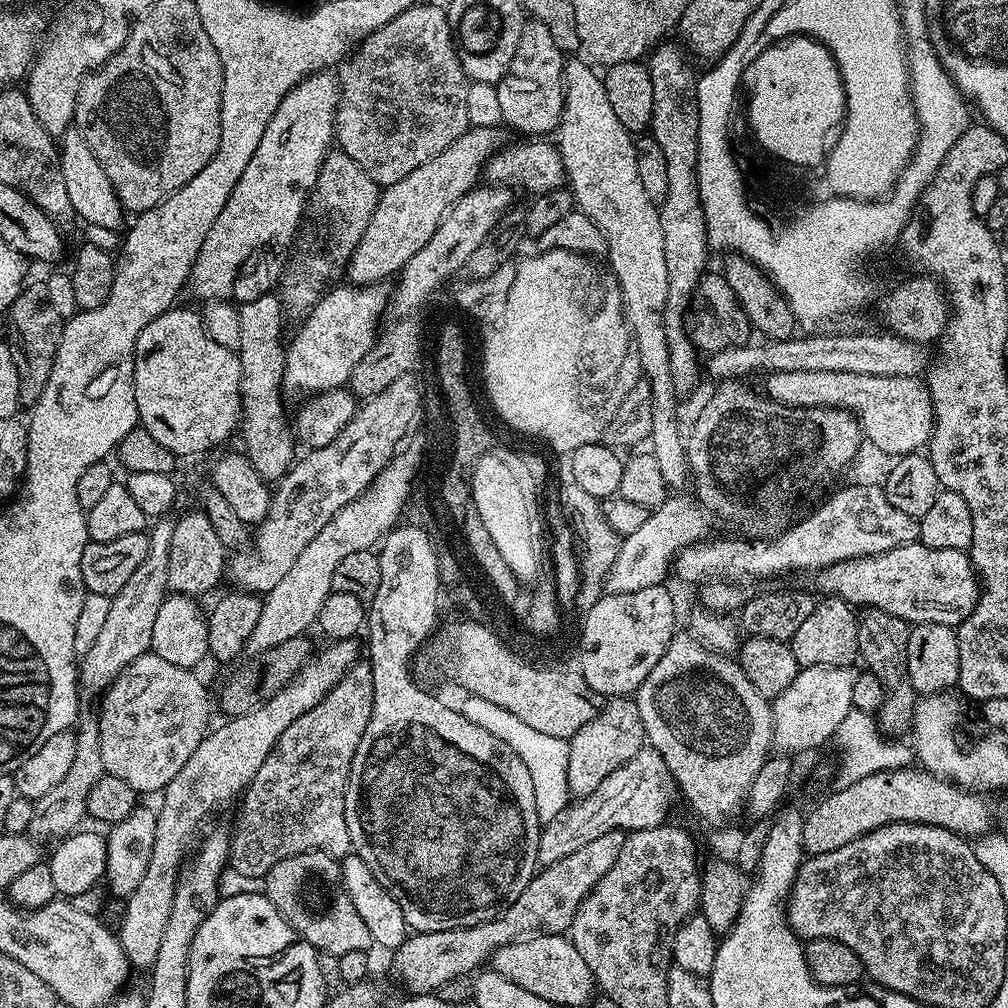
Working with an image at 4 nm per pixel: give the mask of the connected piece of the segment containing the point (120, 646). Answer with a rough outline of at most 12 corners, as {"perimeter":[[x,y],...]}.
{"perimeter":[[171,519],[112,597],[78,664],[85,693],[103,693],[150,651],[168,586]]}

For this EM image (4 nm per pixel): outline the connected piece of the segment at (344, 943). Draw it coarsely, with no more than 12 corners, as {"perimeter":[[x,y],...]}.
{"perimeter":[[324,852],[282,858],[264,892],[317,952],[373,947]]}

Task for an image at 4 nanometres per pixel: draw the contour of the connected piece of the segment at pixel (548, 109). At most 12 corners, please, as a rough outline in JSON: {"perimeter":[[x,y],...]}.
{"perimeter":[[525,19],[496,85],[503,123],[528,138],[555,133],[565,53]]}

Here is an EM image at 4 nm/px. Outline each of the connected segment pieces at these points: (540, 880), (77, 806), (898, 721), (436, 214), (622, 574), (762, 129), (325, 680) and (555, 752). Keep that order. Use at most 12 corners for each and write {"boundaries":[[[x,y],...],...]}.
{"boundaries":[[[607,832],[537,871],[495,920],[409,935],[405,993],[435,993],[499,948],[567,933],[622,850]],[[81,711],[66,778],[35,801],[33,837],[72,835],[105,776],[100,722]],[[886,610],[858,616],[859,659],[882,682],[883,735],[912,727],[912,628]],[[469,127],[381,191],[346,262],[378,284],[481,183],[499,127]],[[669,495],[621,539],[605,593],[664,584],[709,535],[691,495]],[[782,42],[756,65],[752,117],[789,160],[816,163],[845,116],[825,51]],[[325,643],[274,698],[215,725],[163,788],[154,851],[118,927],[151,969],[180,866],[286,726],[357,663]],[[471,694],[458,704],[526,762],[541,825],[570,803],[568,741]]]}

